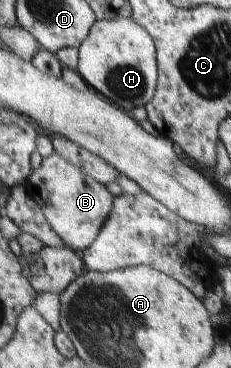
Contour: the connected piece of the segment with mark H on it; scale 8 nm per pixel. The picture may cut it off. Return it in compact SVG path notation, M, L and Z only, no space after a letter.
M119 16L112 21L99 21L80 46L78 71L87 85L95 87L107 98L129 112L145 107L153 98L159 84L158 48L151 34L132 17Z

